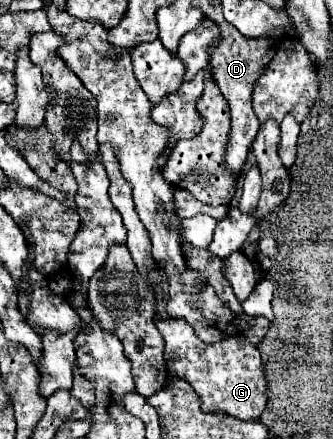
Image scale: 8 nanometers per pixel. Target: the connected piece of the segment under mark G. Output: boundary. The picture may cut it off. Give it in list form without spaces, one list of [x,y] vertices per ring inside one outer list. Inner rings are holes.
[[[155,315],[153,321],[165,339],[165,363],[169,375],[185,379],[195,389],[203,413],[221,413],[241,421],[255,421],[261,417],[267,405],[267,385],[255,345],[243,335],[223,337],[223,341],[207,345],[195,337],[195,331],[183,319]]]

